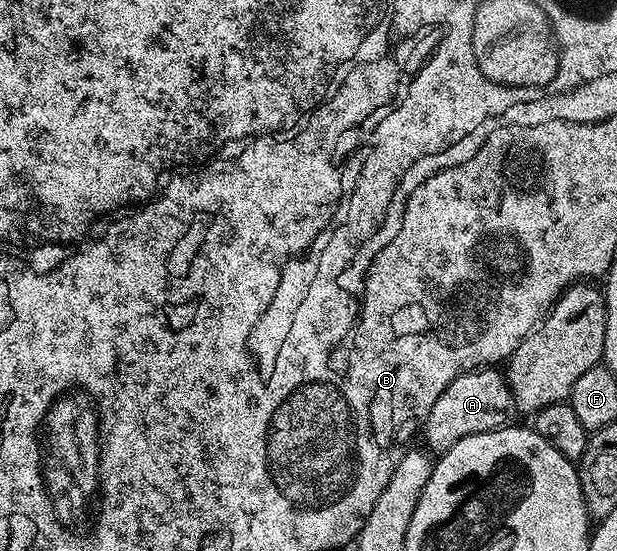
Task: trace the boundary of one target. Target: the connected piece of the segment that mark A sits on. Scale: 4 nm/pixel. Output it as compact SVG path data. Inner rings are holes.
M488 366L464 373L456 377L456 381L452 381L452 385L448 385L448 389L440 393L440 397L436 397L436 405L432 405L424 421L427 443L425 446L434 453L452 449L452 445L456 445L456 441L464 437L494 431L503 426L509 420L506 418L509 417L510 411L514 410L514 392L501 370Z

